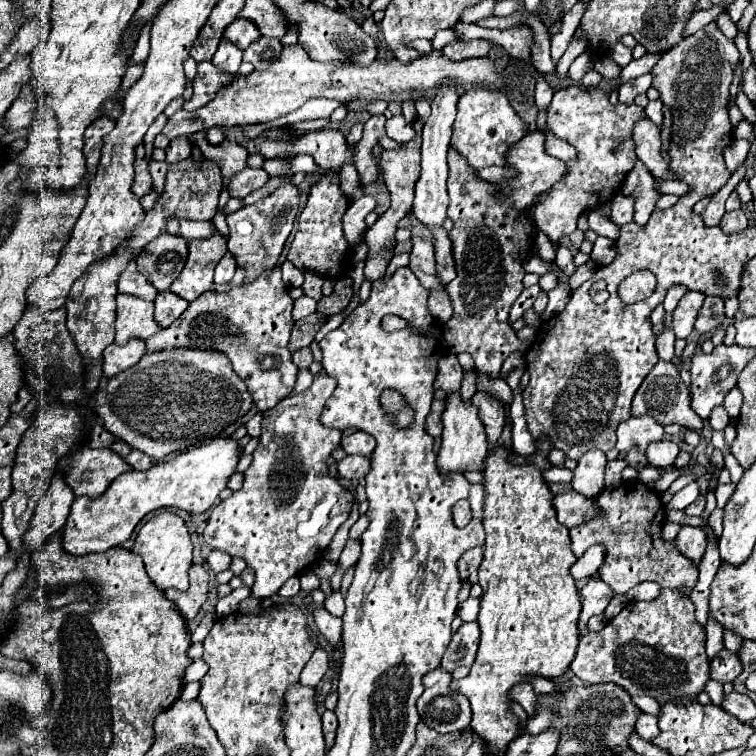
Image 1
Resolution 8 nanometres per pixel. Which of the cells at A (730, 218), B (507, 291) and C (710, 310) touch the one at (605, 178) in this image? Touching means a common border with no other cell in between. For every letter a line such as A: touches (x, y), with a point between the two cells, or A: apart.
A: apart
B: touches (533, 216)
C: apart

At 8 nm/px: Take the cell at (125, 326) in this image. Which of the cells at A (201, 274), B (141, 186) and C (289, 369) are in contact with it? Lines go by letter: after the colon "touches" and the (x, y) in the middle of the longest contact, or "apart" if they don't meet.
A: apart
B: apart
C: touches (154, 335)

